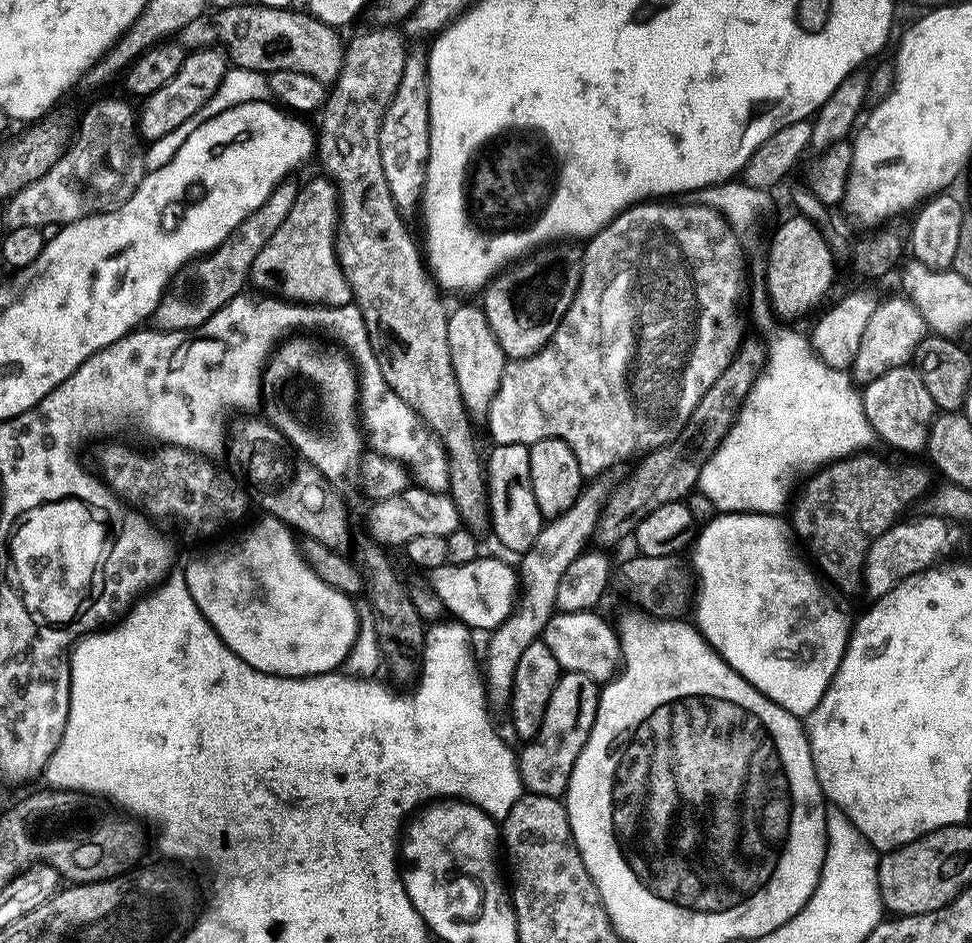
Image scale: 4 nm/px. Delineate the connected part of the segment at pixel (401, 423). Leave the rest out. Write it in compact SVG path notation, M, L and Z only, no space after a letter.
M377 379L376 388L365 387L363 399L368 400L368 420L366 416L366 440L373 453L389 456L402 464L410 466L413 477L418 479L419 487L429 488L431 492L448 492L448 456L440 445L436 433L424 423L423 418L390 386L385 380Z

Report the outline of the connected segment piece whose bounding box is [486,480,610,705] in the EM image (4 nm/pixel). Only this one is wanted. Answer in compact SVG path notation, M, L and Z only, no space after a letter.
M594 480L585 485L570 510L545 523L539 532L538 542L541 544L527 550L521 559L524 561L518 564L518 572L522 577L522 593L519 595L517 608L503 623L491 629L489 636L492 637L488 640L486 680L494 703L507 705L511 701L518 658L522 658L522 653L526 651L526 646L530 646L530 642L543 635L546 622L557 611L558 584L566 568L583 555L582 550L587 540L595 535L597 520L609 495L610 489L602 480Z

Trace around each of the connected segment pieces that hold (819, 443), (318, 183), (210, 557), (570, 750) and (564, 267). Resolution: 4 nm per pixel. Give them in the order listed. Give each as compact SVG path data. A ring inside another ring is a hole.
M780 336L773 344L767 345L768 363L764 365L760 377L754 382L754 386L750 390L750 394L746 398L746 402L742 406L742 410L734 416L736 425L729 430L724 436L724 441L717 443L712 451L712 456L702 466L702 474L700 475L699 491L706 494L706 498L710 498L710 502L714 502L714 506L721 513L729 512L759 512L761 514L780 514L783 513L784 496L780 493L782 488L782 476L787 468L792 468L795 464L801 464L802 467L810 470L817 466L824 466L833 461L849 457L859 453L861 450L869 447L868 443L874 440L874 433L870 422L864 413L864 402L861 393L858 391L857 385L854 383L851 375L847 371L839 368L831 368L825 360L821 360L812 348L809 337L804 336Z
M319 174L309 182L305 188L301 187L296 194L294 206L290 206L290 214L286 214L286 222L278 226L262 254L252 267L251 283L261 284L261 289L272 290L275 284L280 284L279 293L294 302L301 304L333 304L333 309L338 310L343 304L352 304L354 297L352 286L348 281L343 265L340 264L338 255L338 225L341 217L341 198L335 183L327 175Z
M269 514L261 516L261 520L245 536L238 537L233 544L228 544L225 548L216 548L213 552L208 552L205 556L200 556L197 560L190 561L182 569L184 581L190 590L190 598L194 598L198 610L208 619L210 626L220 635L226 647L234 654L238 654L238 658L242 658L242 662L246 662L254 670L265 672L267 676L290 676L293 678L323 676L326 672L337 671L345 663L348 655L351 654L351 648L355 645L356 636L360 630L359 616L353 604L353 597L342 594L338 590L334 590L334 586L326 586L326 582L322 582L320 575L313 570L305 559L298 540L296 544L295 538L292 537L294 532L291 527L288 527L276 516Z
M564 672L561 675L560 681L554 686L554 694L550 694L538 734L518 752L520 783L529 793L557 798L567 793L572 771L590 738L599 705L600 688L597 681L577 672Z
M579 247L568 248L565 252L544 251L533 251L515 261L511 266L497 272L489 279L482 292L484 295L482 307L490 322L490 330L508 360L524 360L527 356L533 356L551 340L554 330L558 330L566 310L570 310L570 302L574 302L576 291L580 285L584 257Z

